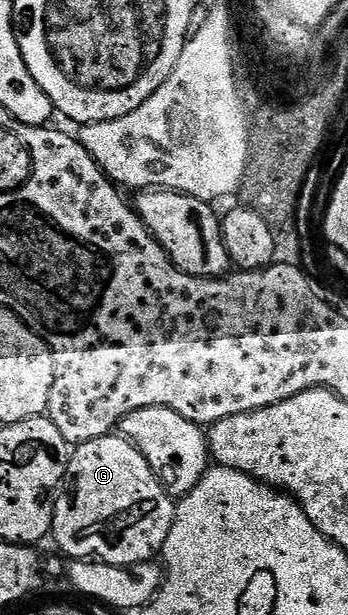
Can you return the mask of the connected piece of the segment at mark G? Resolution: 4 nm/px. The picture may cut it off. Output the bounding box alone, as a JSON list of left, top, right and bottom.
[52,433,175,567]

